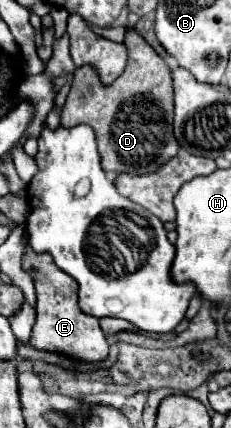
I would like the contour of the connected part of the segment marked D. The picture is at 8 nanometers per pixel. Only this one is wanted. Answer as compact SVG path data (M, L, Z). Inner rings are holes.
M134 29L128 31L124 45L128 49L128 65L110 87L104 87L98 73L88 65L74 71L72 89L60 113L60 125L90 125L96 133L102 169L114 175L138 175L158 171L162 163L170 161L170 157L178 153L180 145L172 135L174 91L168 65Z

